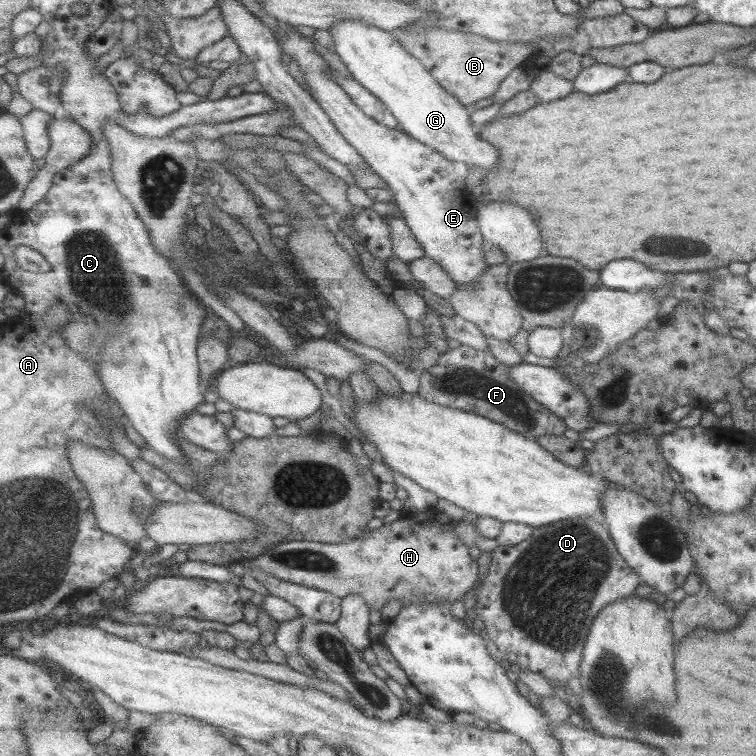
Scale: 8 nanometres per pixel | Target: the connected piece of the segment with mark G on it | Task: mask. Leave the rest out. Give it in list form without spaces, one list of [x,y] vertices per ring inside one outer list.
[[[355,20],[339,22],[327,31],[333,37],[334,51],[343,59],[349,72],[353,74],[353,79],[362,83],[370,92],[378,95],[386,103],[389,110],[398,118],[401,130],[426,146],[434,147],[440,154],[445,155],[461,168],[469,166],[491,170],[497,164],[497,158],[499,158],[497,148],[491,146],[489,142],[483,142],[482,135],[473,130],[472,109],[465,106],[454,94],[443,87],[419,59],[405,50],[395,33],[377,26],[369,26],[365,22],[355,22]]]

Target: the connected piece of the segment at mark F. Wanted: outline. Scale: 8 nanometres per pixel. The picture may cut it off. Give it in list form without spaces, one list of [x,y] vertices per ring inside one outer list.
[[[454,344],[446,353],[440,354],[435,365],[419,373],[419,393],[429,402],[436,402],[443,406],[463,409],[475,413],[475,408],[481,410],[479,414],[495,422],[503,423],[507,428],[524,434],[527,438],[536,439],[547,435],[561,436],[567,430],[567,423],[557,416],[543,403],[537,402],[519,383],[510,377],[510,366],[499,362],[498,358],[489,351],[479,351],[472,346]]]

